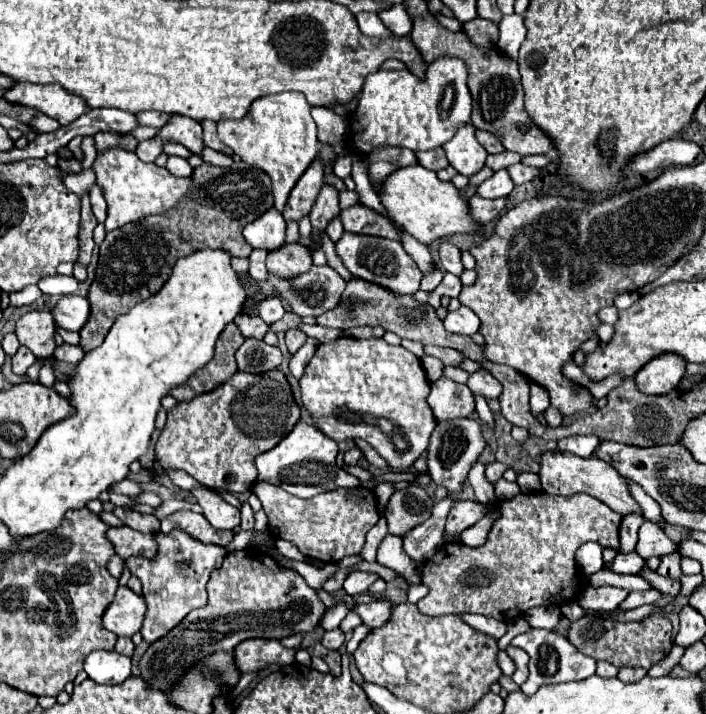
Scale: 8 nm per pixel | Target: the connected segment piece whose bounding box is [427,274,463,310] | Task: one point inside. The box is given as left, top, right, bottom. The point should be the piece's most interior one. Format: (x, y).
(450, 286)

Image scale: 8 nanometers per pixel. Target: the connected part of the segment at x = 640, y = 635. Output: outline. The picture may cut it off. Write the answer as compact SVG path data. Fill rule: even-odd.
M657 612L645 616L641 622L613 622L613 620L603 620L603 618L587 614L581 620L571 624L567 638L583 654L589 654L595 660L613 662L617 668L641 666L649 670L653 664L663 660L673 648L671 622L667 616L657 614Z

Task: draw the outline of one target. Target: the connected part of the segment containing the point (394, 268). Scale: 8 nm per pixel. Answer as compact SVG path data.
M347 232L335 246L337 254L341 256L345 268L359 280L377 284L395 296L409 296L419 290L419 282L423 274L419 272L417 264L409 258L409 254L403 250L399 240L387 240L387 238L371 238L371 236L349 236Z

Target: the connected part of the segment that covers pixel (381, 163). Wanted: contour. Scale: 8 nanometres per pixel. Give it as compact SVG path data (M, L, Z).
M383 148L383 152L375 152L375 156L371 156L371 160L369 160L371 182L373 184L383 182L395 170L413 166L413 164L419 164L415 152L411 152L407 148Z

